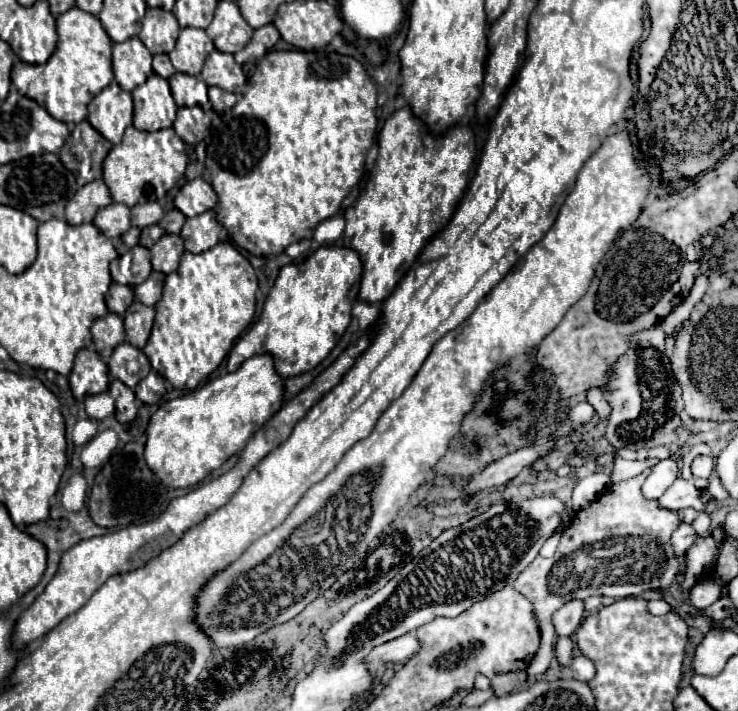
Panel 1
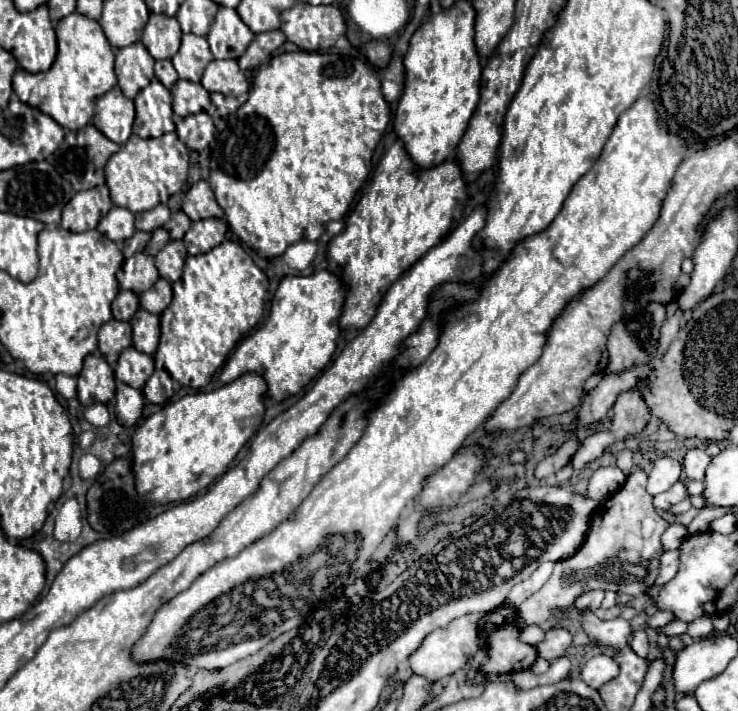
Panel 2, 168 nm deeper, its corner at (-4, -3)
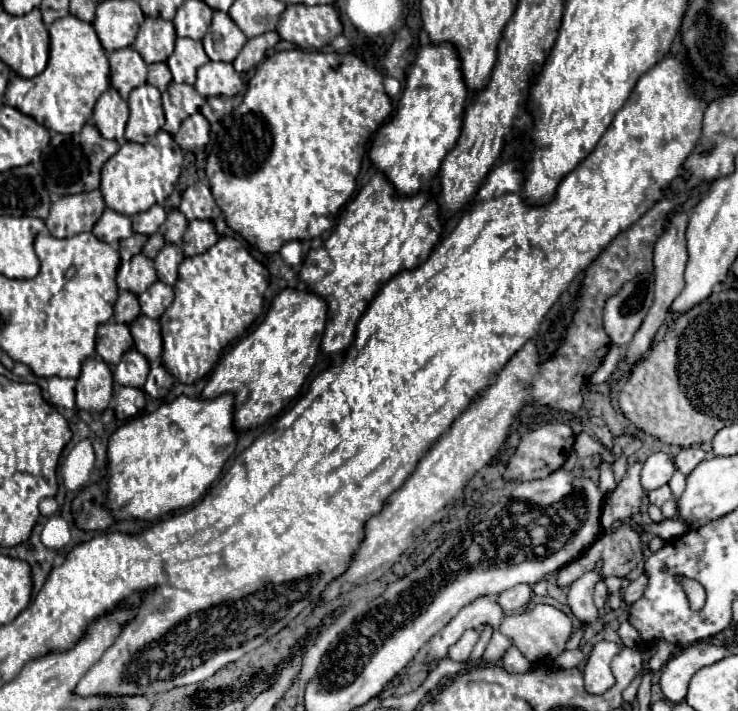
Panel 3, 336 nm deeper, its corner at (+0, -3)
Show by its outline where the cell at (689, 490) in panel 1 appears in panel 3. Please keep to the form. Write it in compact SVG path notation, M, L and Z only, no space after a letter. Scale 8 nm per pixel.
M661 486L661 488L657 488L657 490L651 490L647 496L649 496L649 502L651 502L651 504L657 504L657 506L661 506L661 504L667 502L669 498L673 498L669 486Z

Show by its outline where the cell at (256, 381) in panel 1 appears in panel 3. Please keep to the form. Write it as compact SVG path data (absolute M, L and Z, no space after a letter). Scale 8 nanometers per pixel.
M221 394L213 400L179 396L173 402L161 404L155 412L137 416L131 422L117 428L109 438L107 450L109 504L113 504L113 516L155 520L159 516L173 514L195 504L219 478L225 462L235 450L237 430L233 422L233 404L233 394Z

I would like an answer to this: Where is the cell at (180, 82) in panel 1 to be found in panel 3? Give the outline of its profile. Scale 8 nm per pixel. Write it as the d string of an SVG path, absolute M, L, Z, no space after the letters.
M171 82L167 92L163 94L163 110L167 118L163 130L167 130L169 134L177 134L177 128L181 126L181 122L187 116L199 112L203 104L205 104L205 98L199 96L193 86Z

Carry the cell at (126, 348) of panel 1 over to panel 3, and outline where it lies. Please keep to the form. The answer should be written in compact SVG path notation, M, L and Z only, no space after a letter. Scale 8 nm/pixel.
M135 348L125 352L121 362L113 370L117 384L133 386L133 388L141 388L147 380L147 374L149 374L149 362Z

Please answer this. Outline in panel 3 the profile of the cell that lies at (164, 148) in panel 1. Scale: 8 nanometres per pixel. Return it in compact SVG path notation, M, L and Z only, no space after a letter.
M159 130L157 136L147 144L125 142L119 152L105 162L101 172L101 192L105 204L125 216L133 216L137 212L149 210L155 204L162 204L175 190L181 174L181 164L183 151L165 130Z

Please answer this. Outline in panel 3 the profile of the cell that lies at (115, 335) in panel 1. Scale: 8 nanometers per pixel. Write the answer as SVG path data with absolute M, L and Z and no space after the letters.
M109 320L97 328L97 354L111 366L133 346L133 338L127 324Z

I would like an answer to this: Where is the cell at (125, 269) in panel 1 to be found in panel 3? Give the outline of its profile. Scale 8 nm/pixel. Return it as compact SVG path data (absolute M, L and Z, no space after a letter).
M137 254L130 261L121 263L116 275L119 290L133 294L145 292L145 288L149 288L153 282L157 282L153 260L143 254Z

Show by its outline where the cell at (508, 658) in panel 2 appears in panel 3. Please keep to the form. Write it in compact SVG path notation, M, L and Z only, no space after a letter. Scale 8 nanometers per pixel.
M509 648L503 654L503 668L511 674L523 674L531 668L531 662L519 652L519 648Z

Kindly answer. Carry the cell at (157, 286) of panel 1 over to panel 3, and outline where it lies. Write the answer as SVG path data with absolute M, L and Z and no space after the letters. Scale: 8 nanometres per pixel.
M155 282L143 294L139 294L141 312L149 318L159 318L171 302L173 302L173 288L163 282Z

